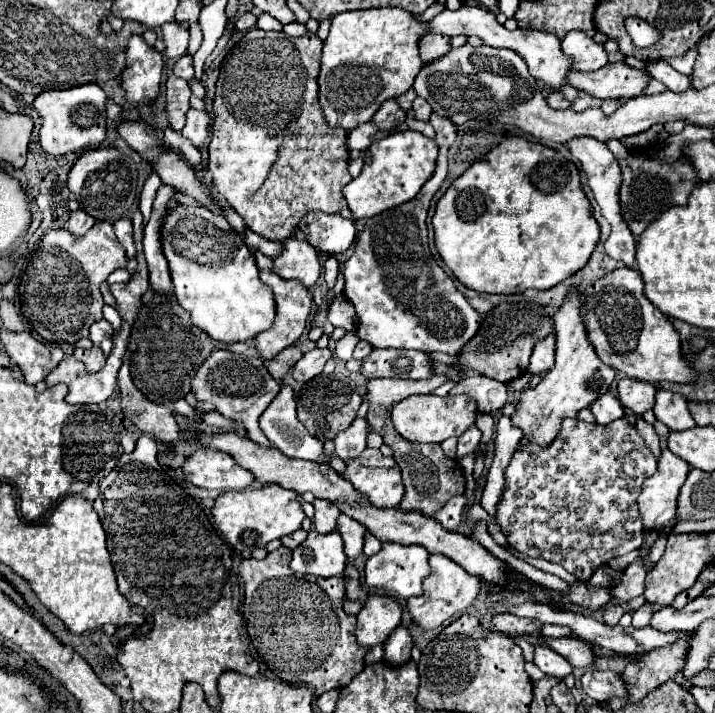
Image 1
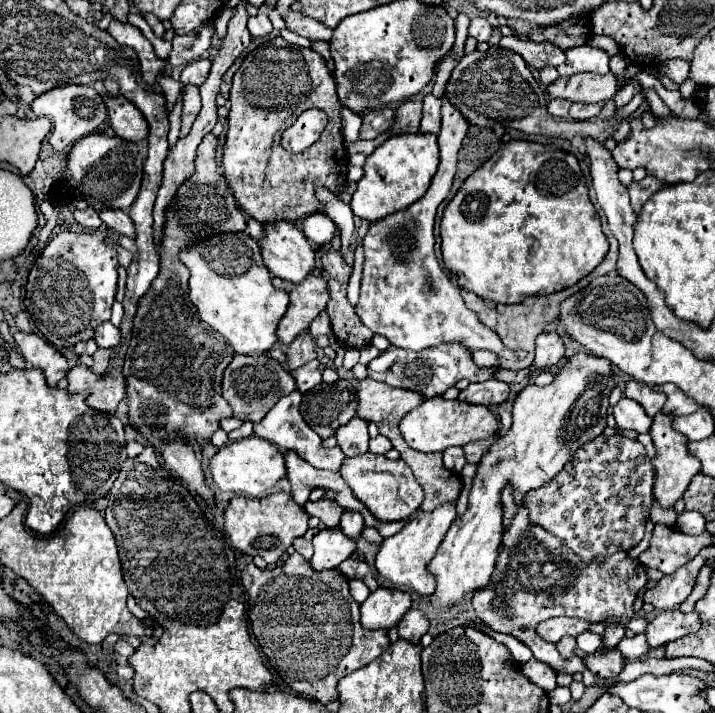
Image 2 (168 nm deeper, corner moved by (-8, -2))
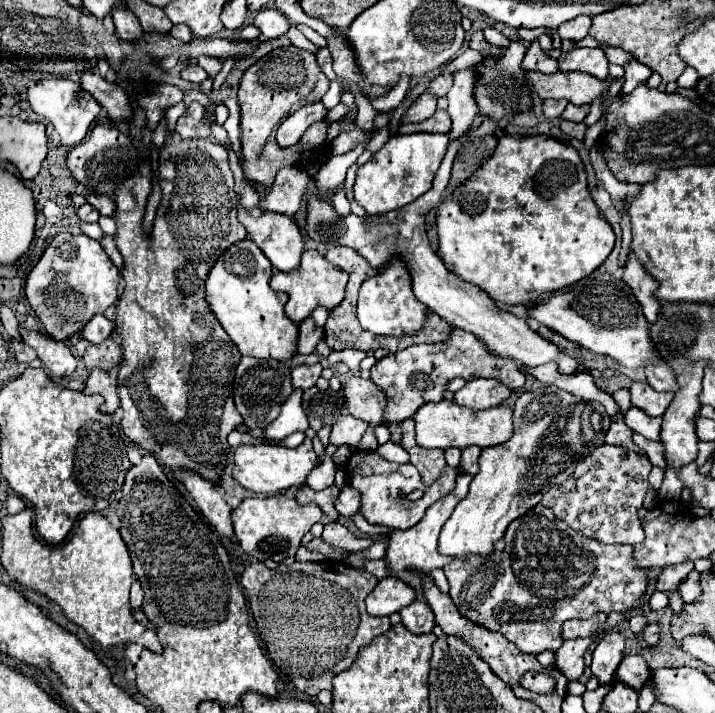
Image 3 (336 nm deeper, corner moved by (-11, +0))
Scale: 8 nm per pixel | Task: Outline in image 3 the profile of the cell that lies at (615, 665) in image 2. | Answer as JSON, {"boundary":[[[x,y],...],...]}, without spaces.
{"boundary":[[[626,654],[616,670],[616,678],[634,690],[640,690],[650,680],[650,668],[640,654]]]}

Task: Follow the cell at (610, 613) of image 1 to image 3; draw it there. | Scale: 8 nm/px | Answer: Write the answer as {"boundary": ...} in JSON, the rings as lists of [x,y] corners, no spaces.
{"boundary":[[[606,630],[600,640],[596,650],[592,652],[592,664],[590,670],[594,676],[598,676],[600,684],[606,684],[614,678],[616,666],[622,660],[622,652],[624,652],[624,636],[620,630]]]}

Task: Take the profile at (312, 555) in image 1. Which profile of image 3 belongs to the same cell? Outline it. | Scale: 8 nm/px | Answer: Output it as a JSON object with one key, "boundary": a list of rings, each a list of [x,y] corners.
{"boundary":[[[328,522],[324,526],[322,532],[322,540],[326,544],[332,544],[332,548],[336,550],[346,550],[346,552],[358,552],[364,550],[368,546],[372,546],[370,538],[358,538],[356,534],[352,534],[344,524],[340,522]]]}

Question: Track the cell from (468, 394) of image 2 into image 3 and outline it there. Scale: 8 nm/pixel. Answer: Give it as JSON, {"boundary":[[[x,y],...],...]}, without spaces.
{"boundary":[[[476,378],[466,382],[466,386],[456,392],[454,402],[472,410],[486,410],[492,406],[500,406],[508,396],[510,390],[502,382]]]}

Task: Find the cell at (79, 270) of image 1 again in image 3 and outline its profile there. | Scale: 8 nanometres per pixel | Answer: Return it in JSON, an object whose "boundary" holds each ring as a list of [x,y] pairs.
{"boundary":[[[58,234],[26,280],[26,298],[36,316],[40,318],[46,334],[58,342],[68,340],[72,334],[84,330],[88,320],[104,314],[108,306],[118,302],[120,274],[106,256],[102,244],[84,234]]]}

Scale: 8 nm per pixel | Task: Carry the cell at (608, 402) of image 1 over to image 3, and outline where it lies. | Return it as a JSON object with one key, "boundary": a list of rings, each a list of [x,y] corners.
{"boundary":[[[632,406],[624,414],[624,422],[634,432],[638,432],[638,434],[650,438],[650,440],[660,440],[660,424],[662,424],[662,418],[652,418],[652,416],[644,414],[644,410],[636,410],[636,406]]]}

